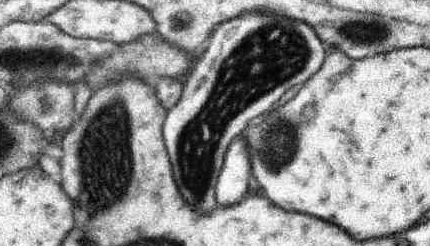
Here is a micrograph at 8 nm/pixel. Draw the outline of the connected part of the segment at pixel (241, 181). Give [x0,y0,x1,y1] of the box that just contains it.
[215,135,251,207]

